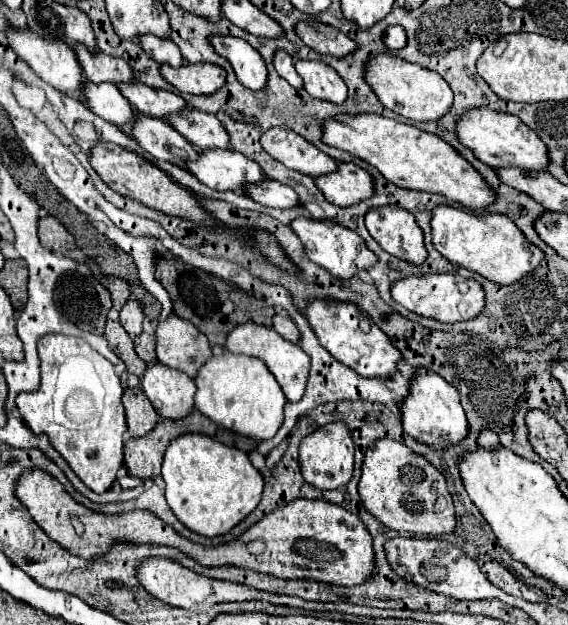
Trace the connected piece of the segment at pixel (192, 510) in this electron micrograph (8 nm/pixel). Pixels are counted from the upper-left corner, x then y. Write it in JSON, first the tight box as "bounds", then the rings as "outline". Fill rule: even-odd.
{"bounds":[161,434,263,536],"outline":[[[183,434],[169,442],[163,458],[161,468],[163,480],[165,480],[165,498],[173,514],[193,532],[203,536],[219,536],[229,532],[235,524],[239,524],[249,512],[255,510],[255,506],[261,500],[263,492],[263,476],[259,470],[253,468],[249,456],[241,452],[239,448],[225,446],[217,440],[213,440],[207,434]]]}

